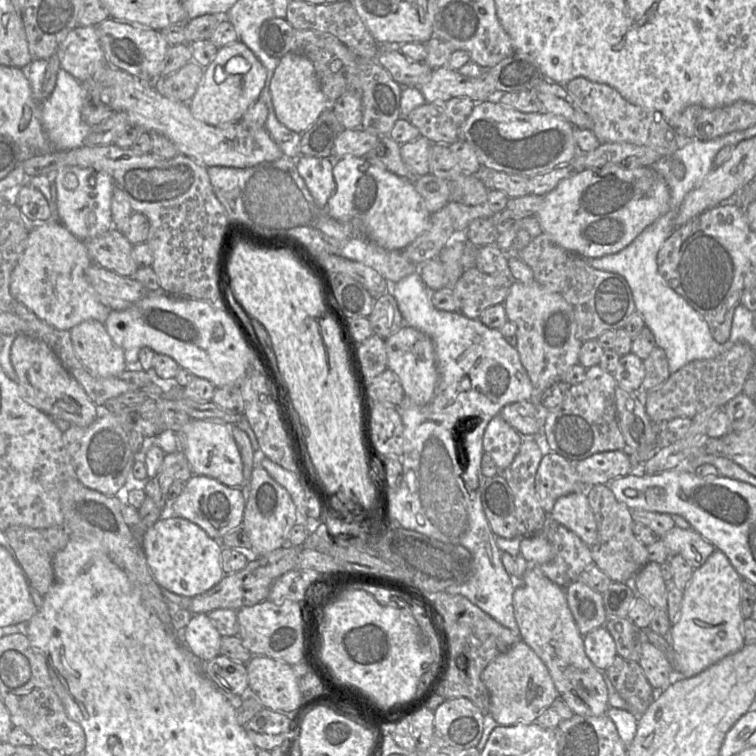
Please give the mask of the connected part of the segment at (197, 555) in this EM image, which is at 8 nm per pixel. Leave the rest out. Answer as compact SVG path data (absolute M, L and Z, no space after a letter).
M164 514L144 533L141 546L156 583L160 588L177 595L193 598L213 588L225 575L220 564L223 548L220 541L211 538L200 526L185 518L173 514Z

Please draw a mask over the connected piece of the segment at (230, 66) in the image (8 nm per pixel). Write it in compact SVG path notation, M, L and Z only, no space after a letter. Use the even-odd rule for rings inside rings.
M240 40L218 49L211 63L205 67L204 76L192 99L188 102L193 116L209 125L224 125L242 119L248 108L256 102L265 85L267 70L255 54Z

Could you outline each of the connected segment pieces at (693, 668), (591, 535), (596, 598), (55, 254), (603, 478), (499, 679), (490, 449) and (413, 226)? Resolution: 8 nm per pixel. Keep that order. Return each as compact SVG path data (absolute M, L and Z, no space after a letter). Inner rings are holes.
M716 548L701 567L694 569L689 584L683 590L677 622L669 632L676 671L684 678L698 675L745 645L741 630L744 621L741 612L742 580L727 556Z
M585 492L558 498L549 519L574 532L589 547L596 541L597 525Z
M580 581L568 585L565 593L569 609L582 636L606 624L609 617L603 604L603 594Z
M49 219L33 228L25 249L10 276L12 296L38 318L59 330L97 320L105 323L112 311L102 304L86 279L86 269L93 262L82 240L75 237L60 221Z
M625 450L598 452L574 464L586 487L606 484L617 477L633 473L632 459Z
M523 641L493 659L483 670L482 681L489 691L490 714L500 726L534 723L559 697L548 668Z
M497 414L484 431L483 450L490 455L500 472L510 466L522 441L523 437Z
M366 157L334 159L336 188L327 203L327 213L338 221L359 221L367 236L379 246L402 251L427 227L431 213L413 183Z

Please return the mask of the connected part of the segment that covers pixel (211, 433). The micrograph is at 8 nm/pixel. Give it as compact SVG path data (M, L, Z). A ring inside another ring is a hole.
M191 419L178 435L178 443L183 451L193 475L205 475L222 484L241 488L243 486L243 463L230 424L207 420Z

